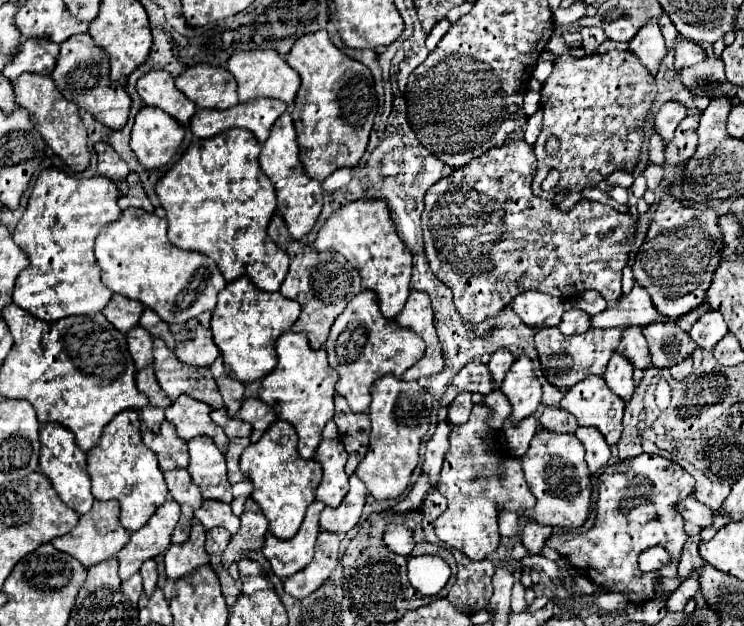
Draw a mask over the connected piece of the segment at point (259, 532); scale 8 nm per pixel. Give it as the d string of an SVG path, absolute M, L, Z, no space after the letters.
M252 498L246 502L246 508L244 508L244 514L240 516L240 520L242 520L240 530L232 536L228 548L222 554L222 566L224 568L230 568L230 564L234 560L238 560L244 552L260 550L264 544L268 522Z

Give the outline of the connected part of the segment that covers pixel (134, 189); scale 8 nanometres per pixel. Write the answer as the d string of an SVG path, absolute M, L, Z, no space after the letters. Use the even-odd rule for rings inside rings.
M132 172L132 174L128 174L126 180L128 180L128 186L130 186L130 192L128 192L126 196L120 198L120 206L122 206L122 210L128 208L128 206L136 206L136 208L142 208L142 210L146 210L146 212L154 212L152 202L148 200L146 192L142 190L142 184L140 184L138 174Z

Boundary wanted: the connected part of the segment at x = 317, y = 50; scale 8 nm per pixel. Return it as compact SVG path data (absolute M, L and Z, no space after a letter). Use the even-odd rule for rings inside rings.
M318 30L312 34L304 34L302 38L296 40L292 50L286 56L286 62L300 74L302 84L298 88L296 100L294 100L294 110L292 110L292 120L296 124L298 132L298 148L300 148L300 160L306 170L306 174L314 180L326 180L334 170L342 166L356 166L368 146L368 136L372 130L372 122L376 116L376 90L374 90L374 80L370 70L358 62L342 54L328 38L326 30Z

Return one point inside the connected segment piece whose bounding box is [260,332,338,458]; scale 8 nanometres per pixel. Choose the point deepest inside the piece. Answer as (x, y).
(301, 388)

